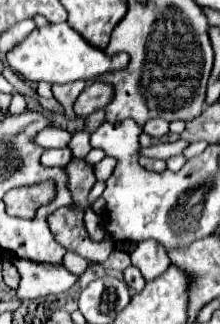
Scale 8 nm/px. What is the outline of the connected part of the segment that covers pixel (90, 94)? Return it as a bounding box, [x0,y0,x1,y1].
[74,83,112,117]

